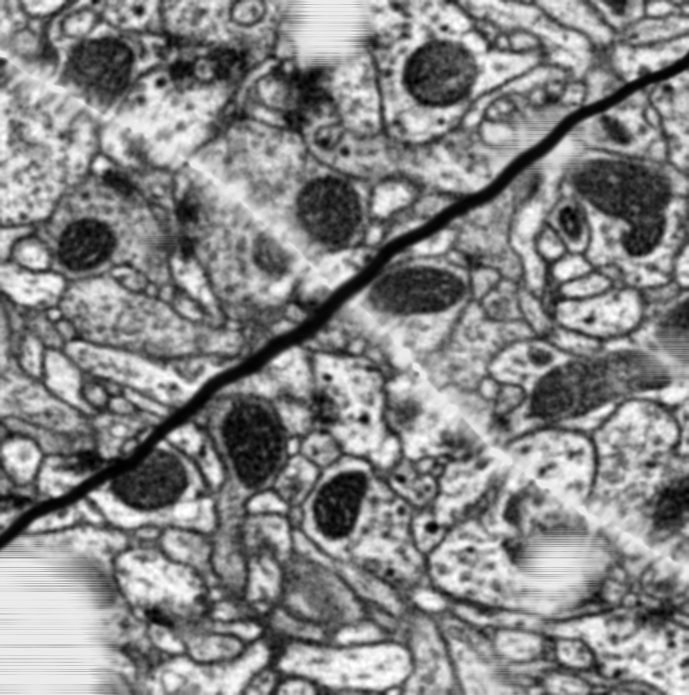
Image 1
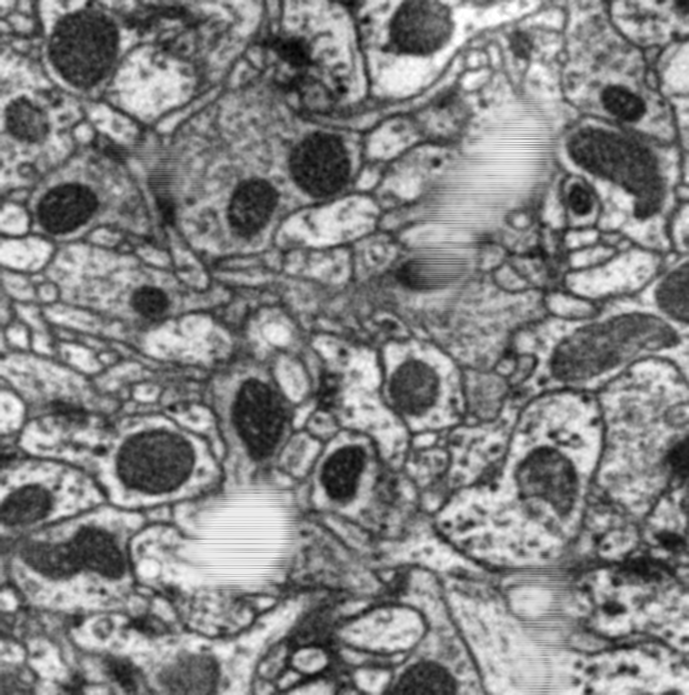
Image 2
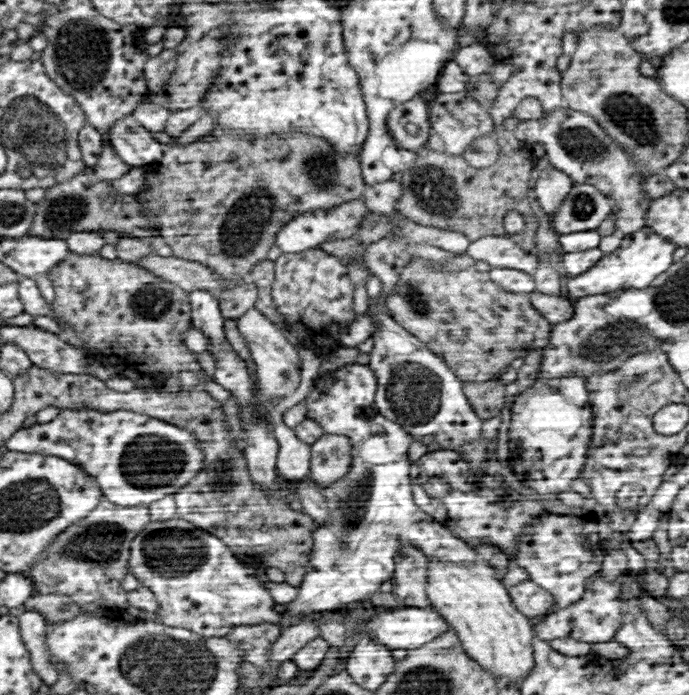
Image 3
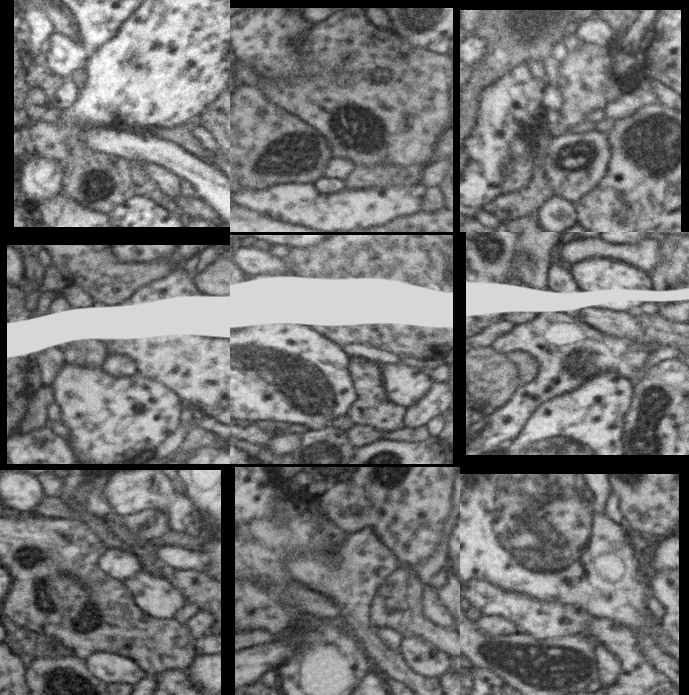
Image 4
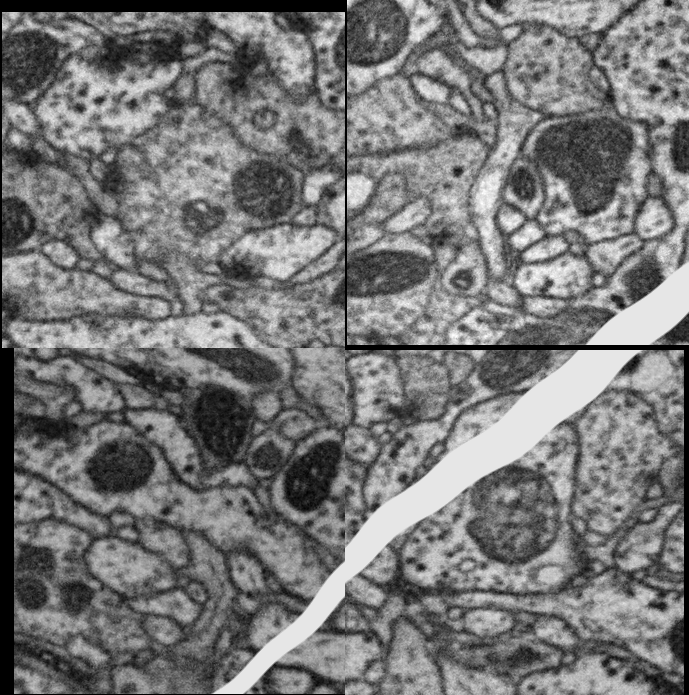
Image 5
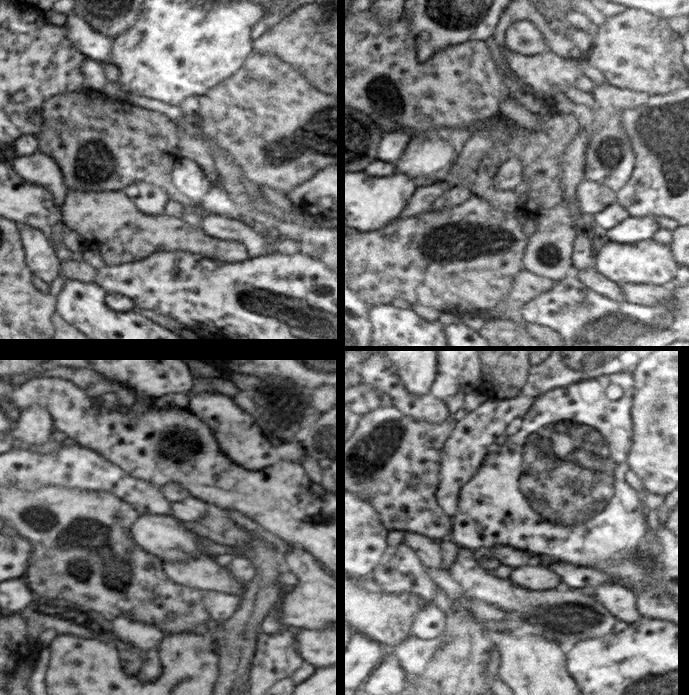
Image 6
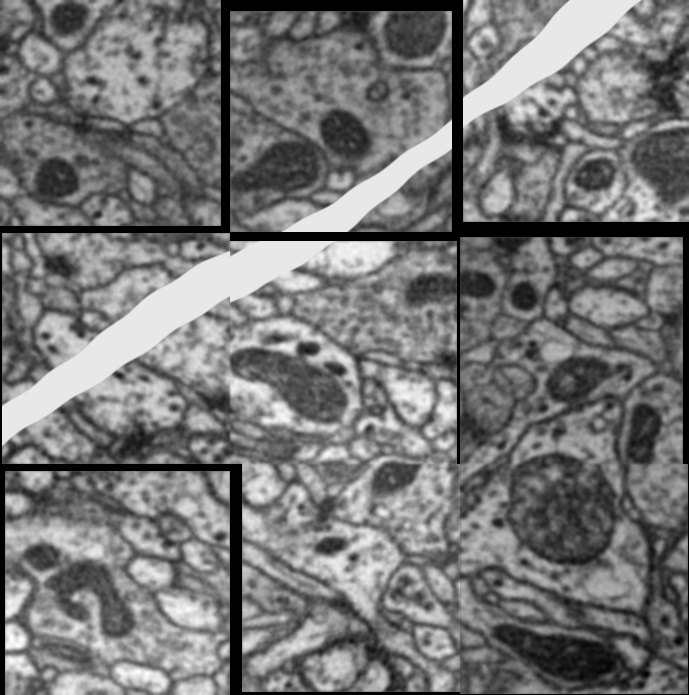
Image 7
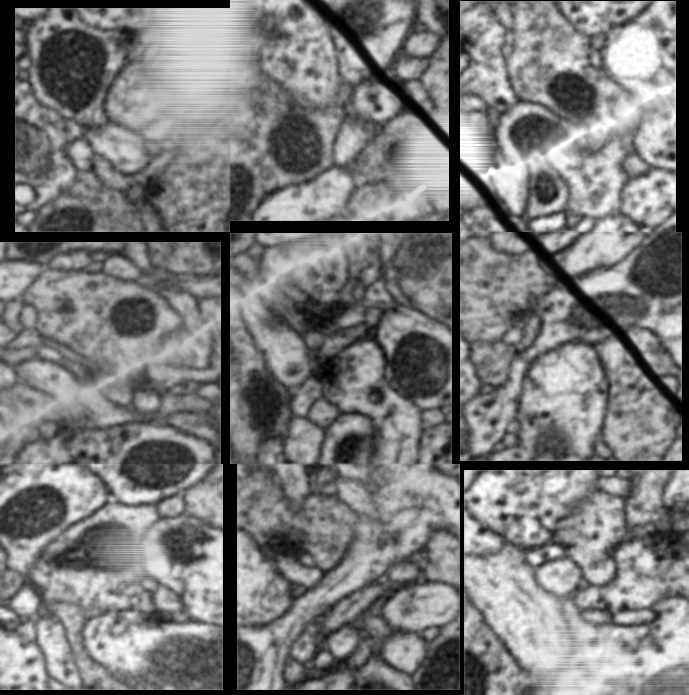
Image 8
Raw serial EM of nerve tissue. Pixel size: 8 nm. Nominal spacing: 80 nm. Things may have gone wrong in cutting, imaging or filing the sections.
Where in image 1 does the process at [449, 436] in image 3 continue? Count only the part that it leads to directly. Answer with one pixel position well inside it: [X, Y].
[423, 408]

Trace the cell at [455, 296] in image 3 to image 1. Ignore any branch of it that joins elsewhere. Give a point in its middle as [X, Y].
[464, 360]

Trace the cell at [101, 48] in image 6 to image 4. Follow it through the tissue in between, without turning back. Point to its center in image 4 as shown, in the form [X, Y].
[65, 56]

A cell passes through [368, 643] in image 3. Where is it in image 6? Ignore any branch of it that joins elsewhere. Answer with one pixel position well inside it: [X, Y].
[390, 679]

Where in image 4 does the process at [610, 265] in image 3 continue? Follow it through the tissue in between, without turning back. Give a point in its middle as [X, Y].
[613, 280]

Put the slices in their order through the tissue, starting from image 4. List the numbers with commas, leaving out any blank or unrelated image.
4, 7, 6, 5, 1, 2, 8, 3

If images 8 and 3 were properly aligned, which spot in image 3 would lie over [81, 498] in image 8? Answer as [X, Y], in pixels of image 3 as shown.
[74, 497]

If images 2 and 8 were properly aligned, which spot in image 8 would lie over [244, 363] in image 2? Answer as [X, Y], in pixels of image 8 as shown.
[245, 354]

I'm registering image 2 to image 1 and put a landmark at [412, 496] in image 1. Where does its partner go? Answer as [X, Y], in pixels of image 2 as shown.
[420, 464]

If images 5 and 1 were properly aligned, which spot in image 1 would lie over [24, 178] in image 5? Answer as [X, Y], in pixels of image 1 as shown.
[103, 198]

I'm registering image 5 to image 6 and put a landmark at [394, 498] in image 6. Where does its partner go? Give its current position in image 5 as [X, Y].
[342, 521]

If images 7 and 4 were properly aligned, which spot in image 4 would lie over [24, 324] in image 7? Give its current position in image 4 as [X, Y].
[41, 373]

